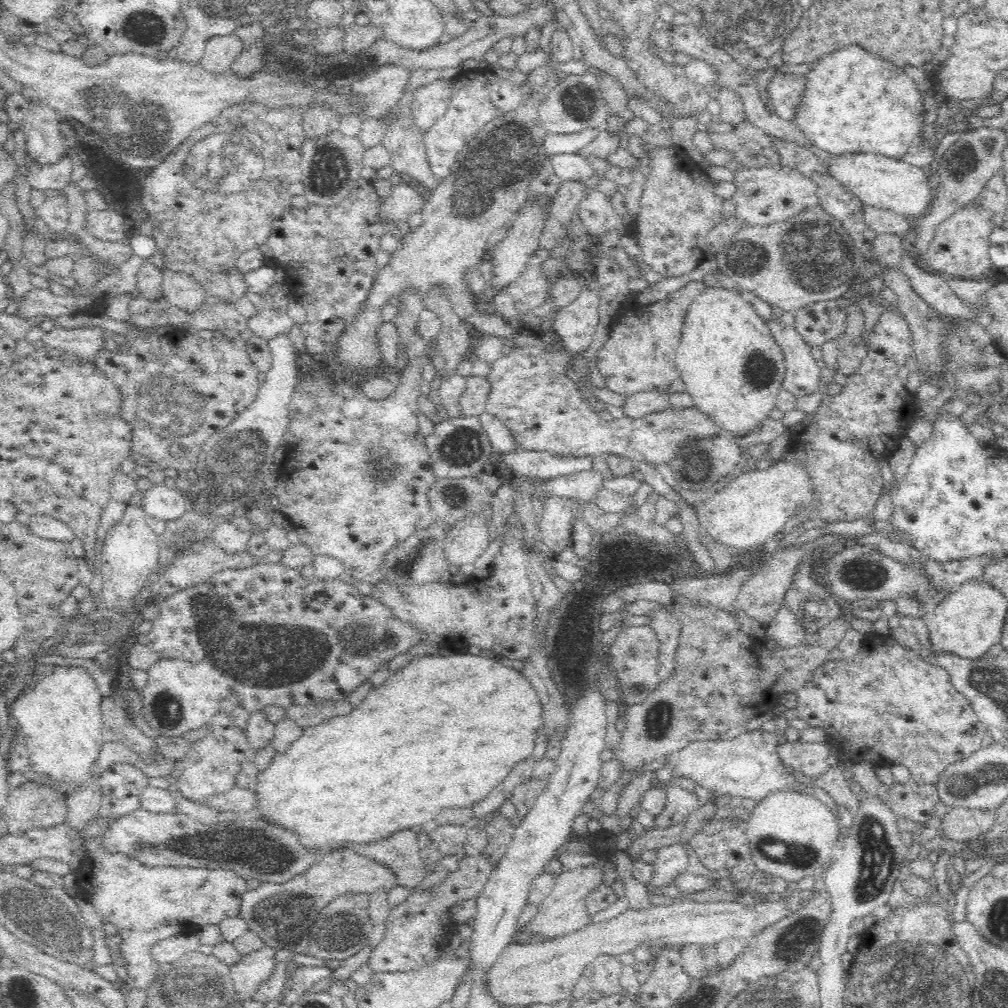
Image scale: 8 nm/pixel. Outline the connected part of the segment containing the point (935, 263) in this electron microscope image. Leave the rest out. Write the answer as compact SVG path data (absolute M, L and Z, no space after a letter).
M964 207L950 218L941 222L930 250L923 254L919 263L925 271L943 277L960 277L962 279L988 278L992 274L992 266L988 258L990 246L989 236L993 232L992 221L982 208Z

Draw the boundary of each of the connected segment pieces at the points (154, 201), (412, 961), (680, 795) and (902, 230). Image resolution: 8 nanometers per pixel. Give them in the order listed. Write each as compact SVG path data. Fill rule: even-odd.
M232 106L215 121L194 130L184 144L180 144L150 172L142 184L142 210L151 222L157 249L165 256L162 268L187 272L201 283L206 292L231 302L245 294L247 283L243 273L237 269L237 258L268 239L273 220L290 206L289 186L292 182L301 183L299 165L305 142L302 114L303 110L298 109L266 110L264 106ZM224 134L230 134L228 140L231 142L224 139ZM182 160L185 160L184 168ZM268 182L280 184L272 186Z
M485 851L465 856L459 860L459 869L448 875L444 882L422 894L411 894L390 910L385 922L386 932L380 943L371 952L368 965L375 972L400 972L416 970L431 965L440 952L451 948L451 938L455 924L448 910L458 900L476 898L490 878L495 866L485 855Z
M674 784L665 785L667 802L662 812L655 816L654 826L666 828L670 824L682 822L688 814L694 812L698 805L698 797L693 791L681 788Z
M863 205L865 223L876 233L898 233L906 240L906 232L911 228L911 222L904 219L904 215L894 212L891 208L880 208L879 206Z

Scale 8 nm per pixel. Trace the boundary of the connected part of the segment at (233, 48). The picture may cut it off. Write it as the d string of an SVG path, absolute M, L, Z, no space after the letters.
M237 34L210 36L206 40L200 62L210 71L231 70L232 63L244 48L244 40Z

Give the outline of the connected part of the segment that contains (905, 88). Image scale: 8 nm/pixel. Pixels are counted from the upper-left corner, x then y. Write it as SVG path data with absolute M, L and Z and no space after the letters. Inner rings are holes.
M846 43L812 62L812 69L805 74L805 92L801 94L797 111L794 121L797 128L808 142L827 153L838 155L844 150L862 150L894 159L902 158L914 136L920 134L925 112L912 76L904 73L903 67L868 52L859 43Z

